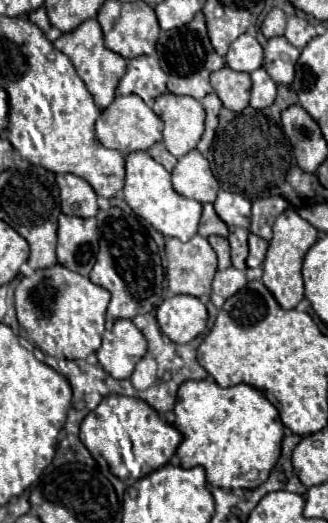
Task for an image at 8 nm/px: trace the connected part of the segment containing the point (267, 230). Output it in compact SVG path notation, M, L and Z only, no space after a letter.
M281 195L261 197L253 201L253 217L251 217L251 231L263 237L265 241L271 239L271 227L275 219L289 207L289 203Z

